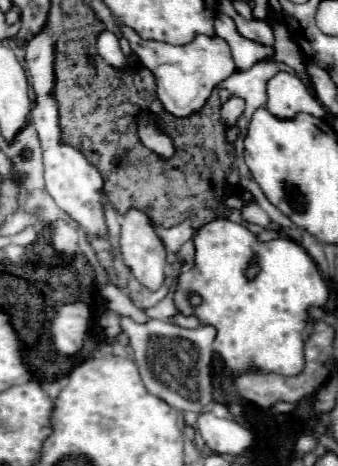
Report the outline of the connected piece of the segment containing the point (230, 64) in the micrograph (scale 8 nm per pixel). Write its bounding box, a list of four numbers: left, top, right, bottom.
[122,26,236,118]

